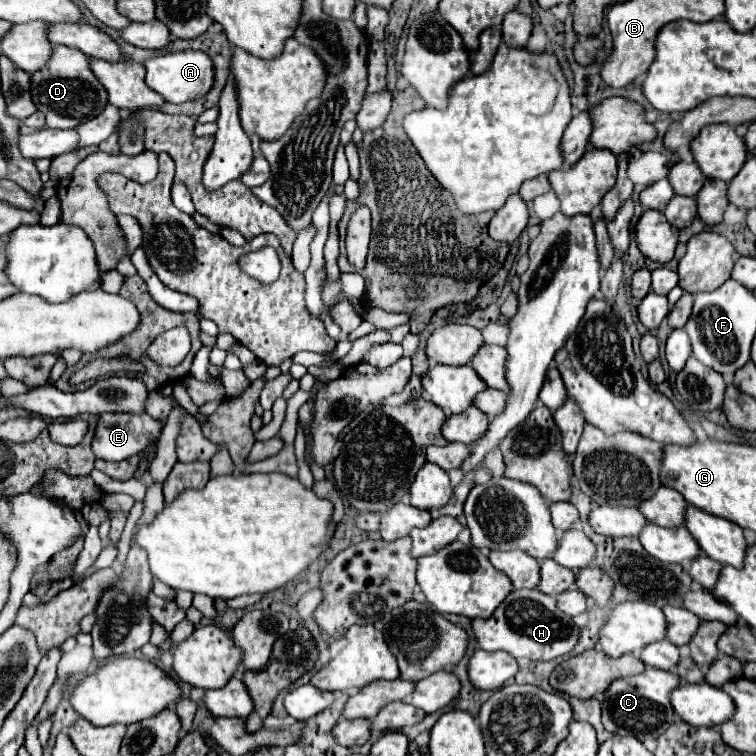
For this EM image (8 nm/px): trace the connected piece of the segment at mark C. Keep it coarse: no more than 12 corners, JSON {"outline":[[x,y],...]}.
{"outline":[[646,666],[600,694],[604,728],[638,740],[674,720],[672,670]]}

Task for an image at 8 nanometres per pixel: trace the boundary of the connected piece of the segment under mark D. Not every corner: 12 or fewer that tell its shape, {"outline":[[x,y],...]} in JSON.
{"outline":[[54,46],[30,76],[48,128],[76,128],[106,90],[76,48]]}

